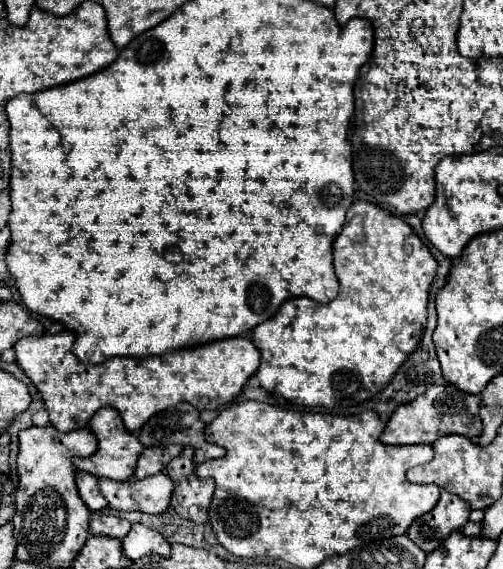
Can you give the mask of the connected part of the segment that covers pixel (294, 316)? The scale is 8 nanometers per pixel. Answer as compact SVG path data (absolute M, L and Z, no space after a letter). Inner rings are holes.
M356 201L350 205L348 213L346 213L346 223L342 227L342 231L336 235L336 241L333 243L333 263L336 275L338 275L338 281L340 281L340 293L334 301L326 303L326 305L320 305L312 299L306 299L306 297L292 297L288 299L286 303L280 305L278 313L260 323L256 329L254 329L254 345L258 347L258 351L262 353L262 363L260 363L260 369L256 373L262 389L266 389L268 393L274 393L274 395L280 395L284 397L286 401L290 403L296 403L296 405L304 405L304 407L326 407L326 409L336 409L336 407L352 407L352 405L358 405L358 403L364 403L368 401L374 393L382 391L394 377L394 373L398 371L398 367L408 359L408 355L418 347L420 343L420 337L422 337L422 331L426 327L426 305L428 305L428 291L430 291L430 285L434 281L434 275L436 275L436 259L432 257L430 249L418 239L418 235L412 231L410 225L406 225L400 217L380 209L378 205L369 203L368 201Z

